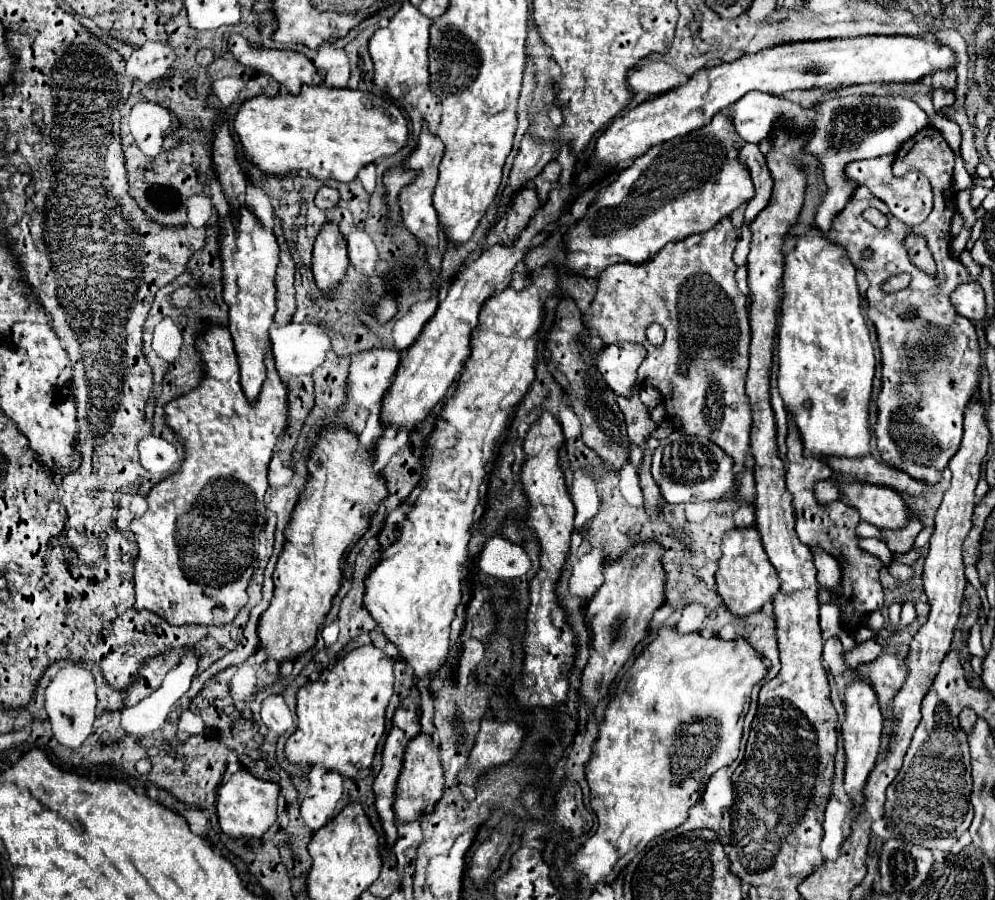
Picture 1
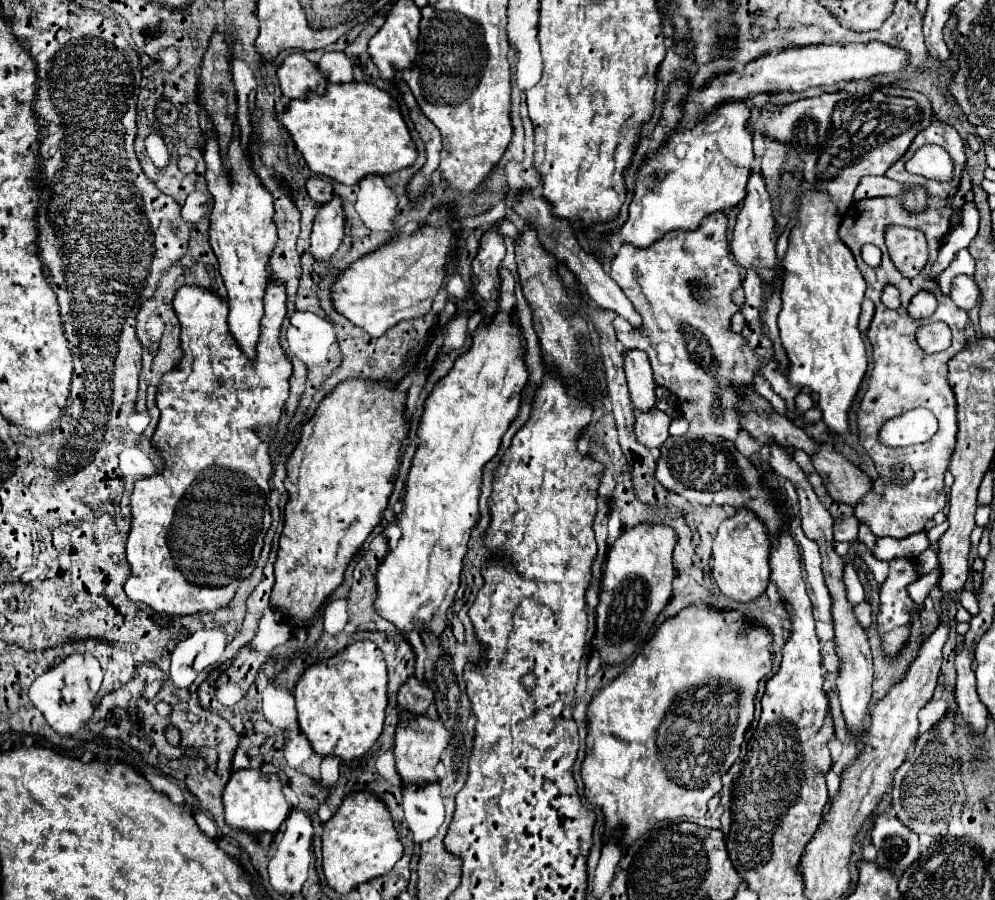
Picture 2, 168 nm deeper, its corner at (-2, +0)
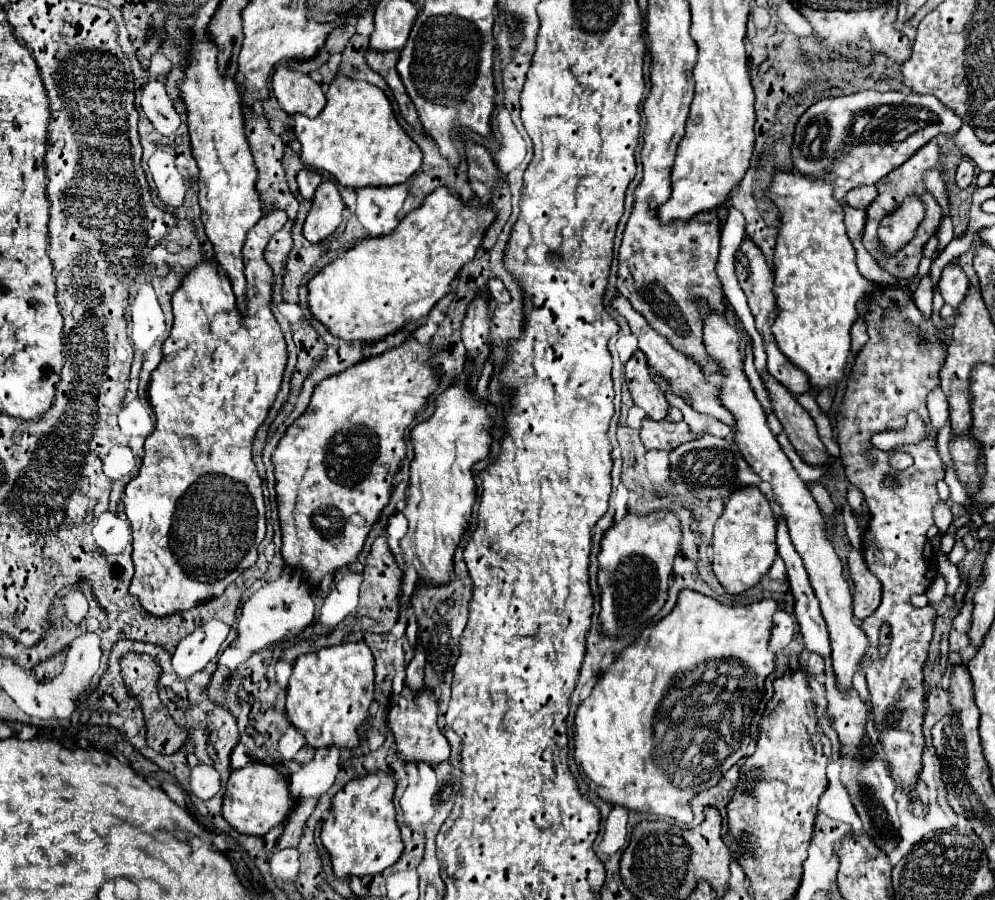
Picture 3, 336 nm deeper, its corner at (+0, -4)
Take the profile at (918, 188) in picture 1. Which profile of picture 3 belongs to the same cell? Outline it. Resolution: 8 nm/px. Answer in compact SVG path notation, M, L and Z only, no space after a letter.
M861 186L861 188L855 188L847 194L847 204L851 208L861 208L865 210L873 200L875 200L875 194L877 194L877 188L875 186Z

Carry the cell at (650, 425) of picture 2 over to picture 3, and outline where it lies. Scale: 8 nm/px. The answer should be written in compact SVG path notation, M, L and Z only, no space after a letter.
M643 418L643 426L641 426L641 442L647 450L665 450L671 452L673 448L677 448L683 442L695 440L697 436L693 436L687 428L685 422L669 422L669 420L651 420L651 418Z

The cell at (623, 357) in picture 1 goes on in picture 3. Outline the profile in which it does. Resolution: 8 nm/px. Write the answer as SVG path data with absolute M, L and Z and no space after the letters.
M637 350L625 364L625 378L629 384L629 392L633 402L645 410L645 414L653 420L663 420L667 416L667 400L665 394L655 386L647 372L647 358L641 350Z

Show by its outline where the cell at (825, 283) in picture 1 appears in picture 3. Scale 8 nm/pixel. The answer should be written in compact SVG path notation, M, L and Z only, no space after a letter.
M777 172L769 190L769 198L781 212L781 228L775 246L775 296L781 314L773 324L773 336L779 350L809 376L811 388L819 394L829 386L839 386L845 376L847 358L851 354L849 330L859 318L857 302L869 288L869 280L861 276L855 264L855 248L845 232L843 208L833 198L831 184L813 180L799 172Z

